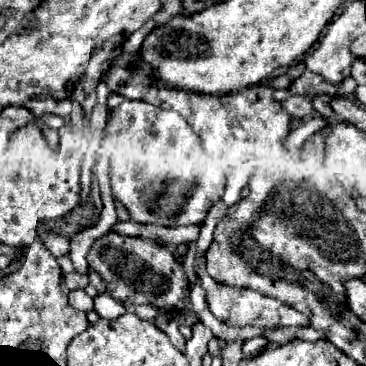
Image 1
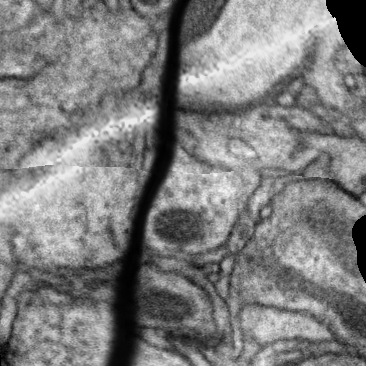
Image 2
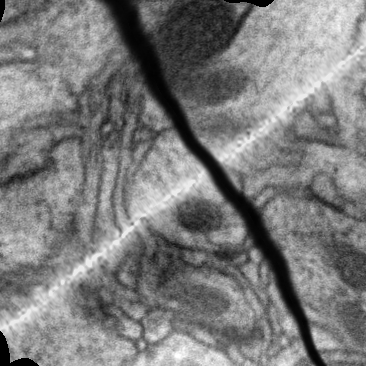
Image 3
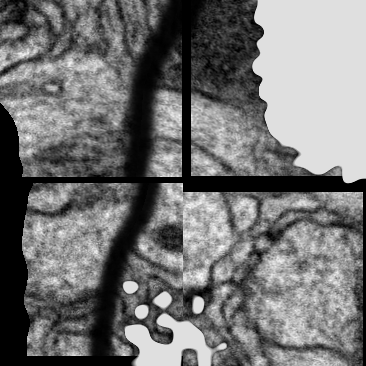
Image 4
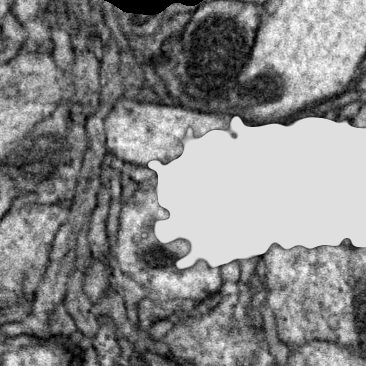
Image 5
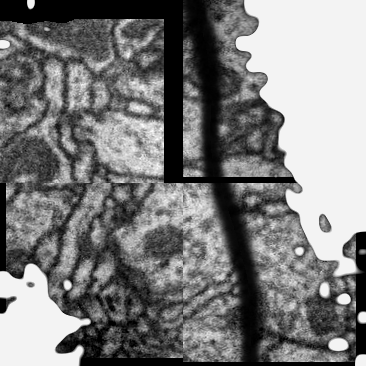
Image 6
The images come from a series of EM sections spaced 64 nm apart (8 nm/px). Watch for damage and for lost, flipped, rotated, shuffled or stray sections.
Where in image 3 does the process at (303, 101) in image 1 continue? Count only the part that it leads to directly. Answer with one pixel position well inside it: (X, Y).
(308, 128)

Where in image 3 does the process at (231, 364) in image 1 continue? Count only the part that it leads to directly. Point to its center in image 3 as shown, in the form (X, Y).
(289, 358)

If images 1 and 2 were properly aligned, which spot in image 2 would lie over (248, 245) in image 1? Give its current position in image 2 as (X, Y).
(267, 263)

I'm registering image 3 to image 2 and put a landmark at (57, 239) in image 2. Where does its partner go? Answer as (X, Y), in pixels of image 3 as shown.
(18, 237)

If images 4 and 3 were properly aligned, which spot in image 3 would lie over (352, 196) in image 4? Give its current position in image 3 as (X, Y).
(328, 171)

